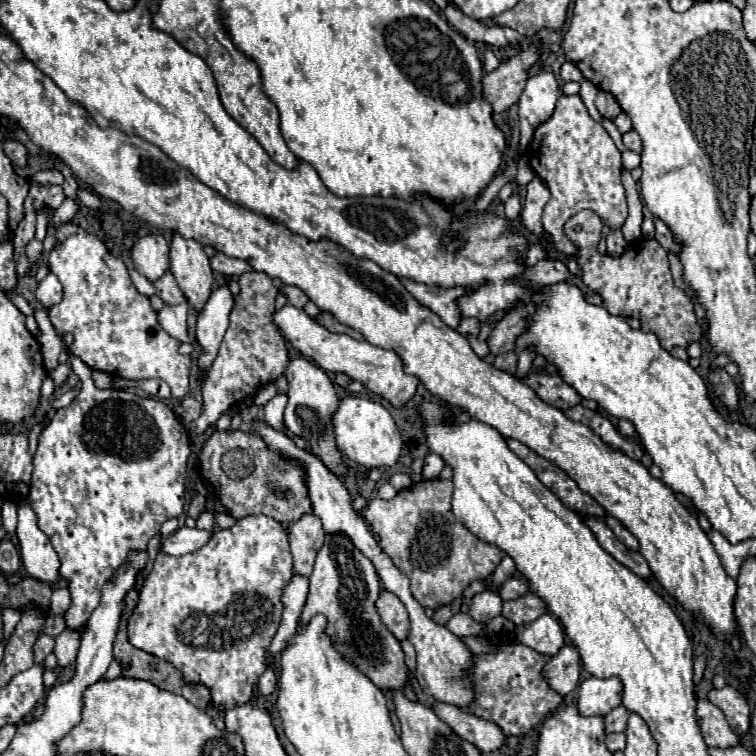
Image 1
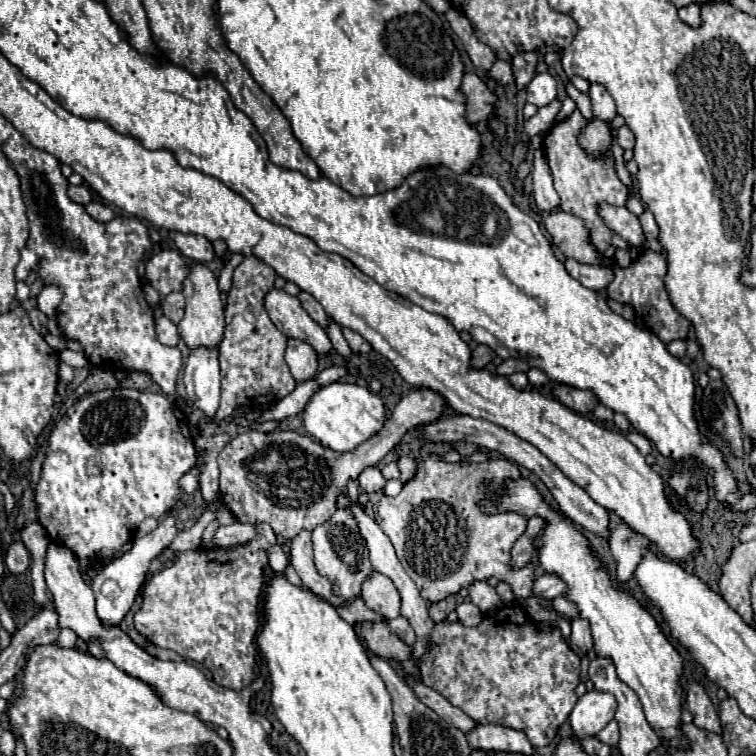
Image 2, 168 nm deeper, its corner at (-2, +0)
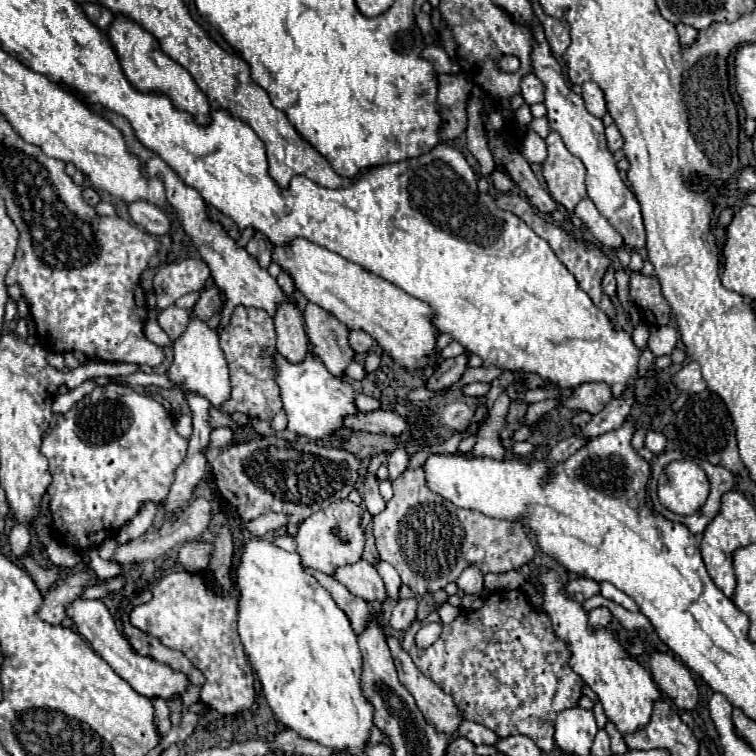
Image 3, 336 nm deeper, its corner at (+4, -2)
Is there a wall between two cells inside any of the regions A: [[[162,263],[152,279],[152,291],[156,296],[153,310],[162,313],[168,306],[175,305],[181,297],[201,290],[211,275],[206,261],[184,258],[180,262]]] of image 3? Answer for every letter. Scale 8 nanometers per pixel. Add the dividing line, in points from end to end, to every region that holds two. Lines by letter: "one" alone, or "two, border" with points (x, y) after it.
A: one

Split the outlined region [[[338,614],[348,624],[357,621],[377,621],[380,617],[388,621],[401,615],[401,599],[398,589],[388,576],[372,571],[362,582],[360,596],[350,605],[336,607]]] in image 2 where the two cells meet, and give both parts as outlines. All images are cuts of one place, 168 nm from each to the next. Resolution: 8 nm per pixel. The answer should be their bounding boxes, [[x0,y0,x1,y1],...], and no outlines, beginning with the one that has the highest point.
[[359,571,401,621],[336,597,380,625]]

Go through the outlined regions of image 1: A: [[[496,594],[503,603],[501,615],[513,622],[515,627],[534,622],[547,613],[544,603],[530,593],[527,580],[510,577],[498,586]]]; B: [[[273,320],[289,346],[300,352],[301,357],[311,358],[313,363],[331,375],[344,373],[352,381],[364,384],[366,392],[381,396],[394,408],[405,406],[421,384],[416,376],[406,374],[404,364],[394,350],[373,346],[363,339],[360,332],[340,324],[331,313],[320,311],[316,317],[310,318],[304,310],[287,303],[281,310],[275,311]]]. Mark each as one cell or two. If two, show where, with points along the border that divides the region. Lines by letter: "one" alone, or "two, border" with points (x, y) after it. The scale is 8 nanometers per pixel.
A: two, border (529, 591), (515, 597), (502, 602)
B: two, border (312, 318), (331, 331), (346, 333), (358, 340), (362, 339)

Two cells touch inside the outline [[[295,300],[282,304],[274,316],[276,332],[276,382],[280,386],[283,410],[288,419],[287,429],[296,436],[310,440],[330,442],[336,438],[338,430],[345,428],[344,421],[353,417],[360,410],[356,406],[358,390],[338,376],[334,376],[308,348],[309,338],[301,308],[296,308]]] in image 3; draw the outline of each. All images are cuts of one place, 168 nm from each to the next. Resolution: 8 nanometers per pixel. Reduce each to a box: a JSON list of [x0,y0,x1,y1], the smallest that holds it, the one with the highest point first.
[[274,300,309,364],[274,351,360,442]]

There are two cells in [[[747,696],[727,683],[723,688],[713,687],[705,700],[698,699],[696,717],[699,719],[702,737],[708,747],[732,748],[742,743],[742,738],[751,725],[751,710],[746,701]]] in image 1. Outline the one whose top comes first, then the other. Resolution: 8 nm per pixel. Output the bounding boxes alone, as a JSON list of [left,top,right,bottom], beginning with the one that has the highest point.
[[707,683,751,737],[696,699,743,748]]

